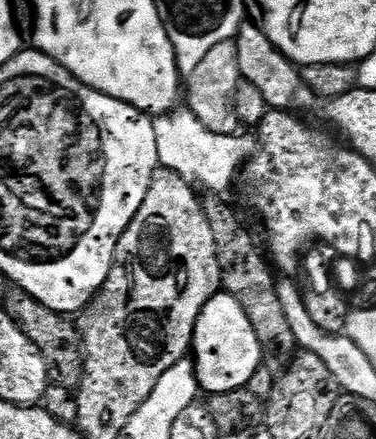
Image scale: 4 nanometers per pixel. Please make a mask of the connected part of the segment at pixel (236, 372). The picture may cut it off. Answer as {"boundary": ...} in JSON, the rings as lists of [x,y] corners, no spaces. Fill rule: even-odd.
{"boundary":[[[226,291],[213,296],[198,316],[194,327],[192,363],[199,389],[206,394],[245,388],[254,375],[259,375],[262,368],[260,342],[240,304]]]}

